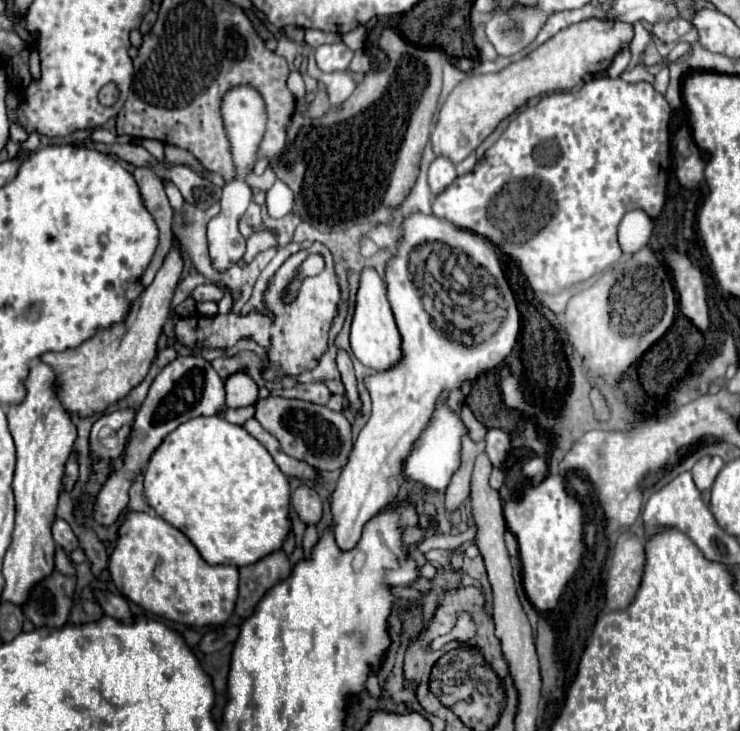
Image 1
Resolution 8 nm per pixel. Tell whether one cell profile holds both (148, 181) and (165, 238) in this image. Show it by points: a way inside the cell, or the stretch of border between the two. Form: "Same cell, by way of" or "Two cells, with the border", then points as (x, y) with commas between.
Same cell, by way of (165, 208)

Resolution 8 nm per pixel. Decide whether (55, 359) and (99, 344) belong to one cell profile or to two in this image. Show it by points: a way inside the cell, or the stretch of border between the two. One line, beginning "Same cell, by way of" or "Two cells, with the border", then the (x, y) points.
Same cell, by way of (77, 352)

